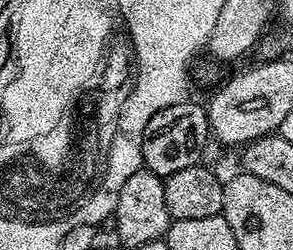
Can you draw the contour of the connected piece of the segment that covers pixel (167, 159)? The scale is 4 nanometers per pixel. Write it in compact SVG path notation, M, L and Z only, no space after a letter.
M193 101L171 104L163 108L163 112L155 112L155 116L151 116L151 124L147 124L142 137L143 166L152 174L158 174L162 180L175 172L183 172L183 168L198 165L202 161L201 153L204 152L205 145L211 141L206 107Z

